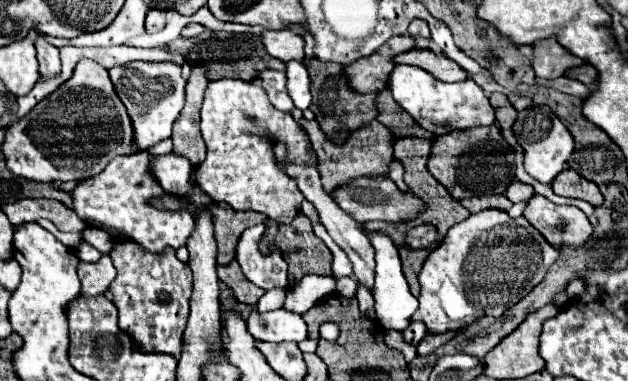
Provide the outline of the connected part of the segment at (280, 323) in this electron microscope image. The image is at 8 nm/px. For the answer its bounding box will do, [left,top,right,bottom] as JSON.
[247,308,307,342]

